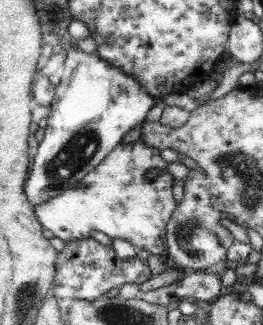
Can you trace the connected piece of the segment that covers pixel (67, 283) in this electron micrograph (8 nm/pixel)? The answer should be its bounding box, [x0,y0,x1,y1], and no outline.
[52,238,153,301]

